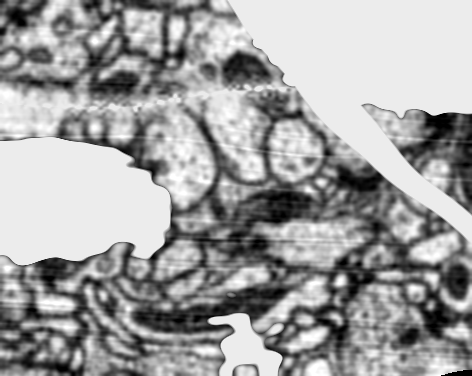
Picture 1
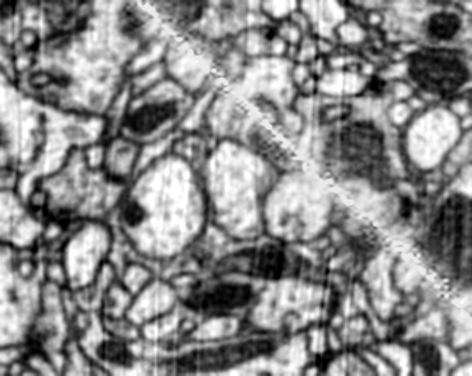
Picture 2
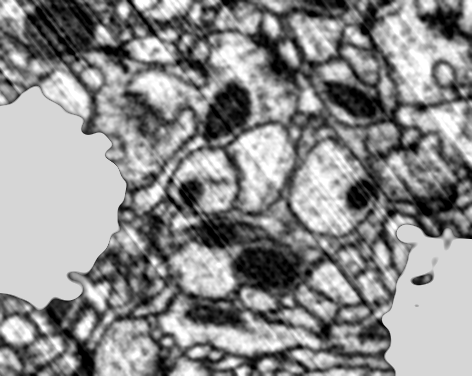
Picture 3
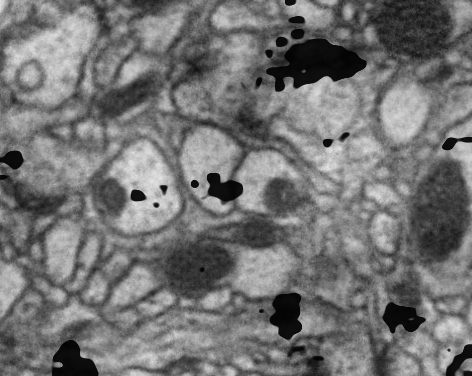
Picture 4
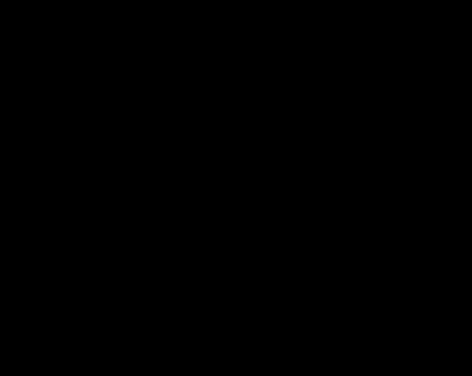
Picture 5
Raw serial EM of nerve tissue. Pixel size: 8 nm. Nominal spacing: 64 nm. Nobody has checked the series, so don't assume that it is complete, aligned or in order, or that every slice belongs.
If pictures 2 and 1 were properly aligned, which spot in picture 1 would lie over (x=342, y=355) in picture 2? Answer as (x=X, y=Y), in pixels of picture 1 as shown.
(x=369, y=283)

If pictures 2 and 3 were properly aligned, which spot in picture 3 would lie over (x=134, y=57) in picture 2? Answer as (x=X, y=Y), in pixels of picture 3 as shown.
(x=375, y=42)

